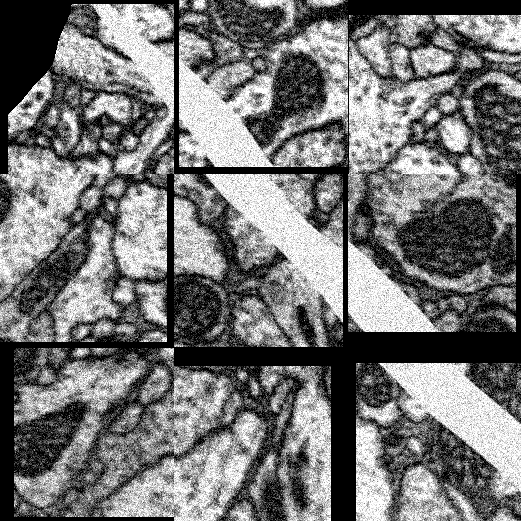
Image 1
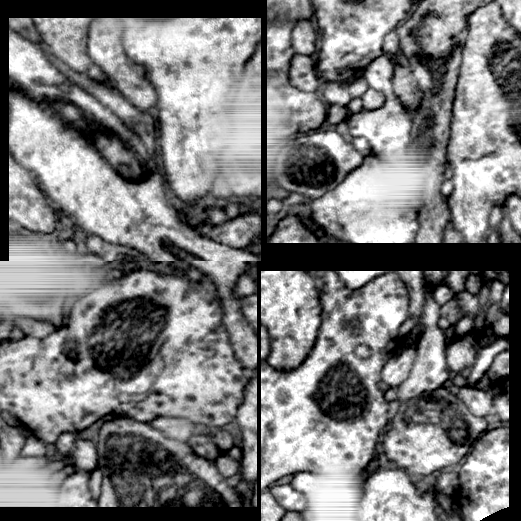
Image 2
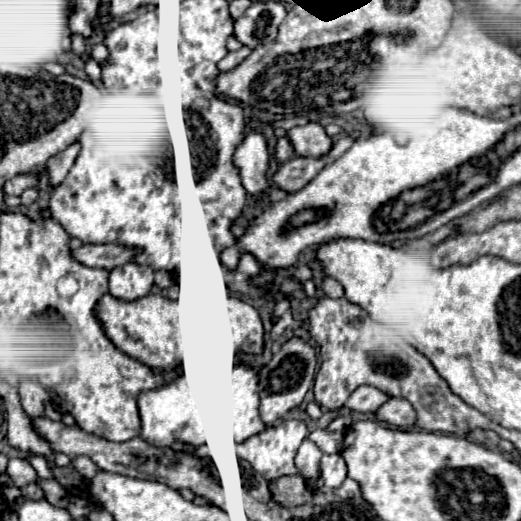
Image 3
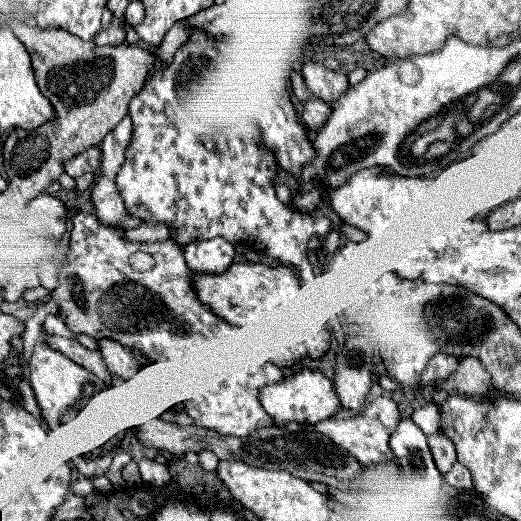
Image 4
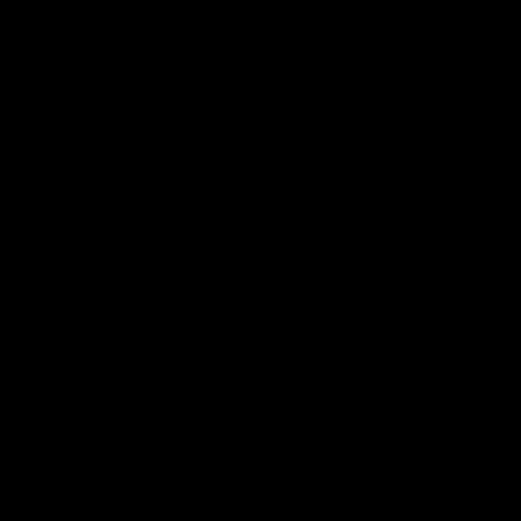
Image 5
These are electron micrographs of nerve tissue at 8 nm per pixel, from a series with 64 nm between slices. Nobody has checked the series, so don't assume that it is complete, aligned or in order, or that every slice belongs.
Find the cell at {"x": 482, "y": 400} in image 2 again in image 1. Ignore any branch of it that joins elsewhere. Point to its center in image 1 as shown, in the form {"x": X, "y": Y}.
{"x": 199, "y": 0}

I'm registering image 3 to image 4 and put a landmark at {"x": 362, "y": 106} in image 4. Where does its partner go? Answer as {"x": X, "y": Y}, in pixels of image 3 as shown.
{"x": 348, "y": 170}

